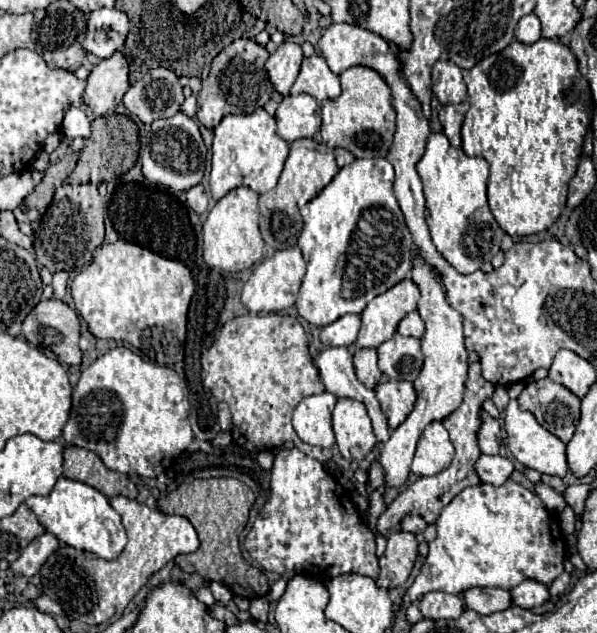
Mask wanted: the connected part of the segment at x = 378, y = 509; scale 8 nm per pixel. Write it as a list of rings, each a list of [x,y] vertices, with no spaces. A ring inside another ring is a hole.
[[[372,491],[372,493],[370,493],[370,515],[368,515],[368,525],[370,525],[372,529],[374,529],[374,525],[376,525],[378,515],[380,515],[384,509],[386,509],[386,503],[384,503],[382,495],[380,495],[378,491]]]

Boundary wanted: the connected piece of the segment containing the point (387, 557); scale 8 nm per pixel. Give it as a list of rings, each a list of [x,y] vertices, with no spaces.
[[[394,531],[388,535],[388,545],[380,557],[380,575],[376,583],[380,589],[394,589],[406,583],[414,561],[418,557],[418,541],[412,533]]]

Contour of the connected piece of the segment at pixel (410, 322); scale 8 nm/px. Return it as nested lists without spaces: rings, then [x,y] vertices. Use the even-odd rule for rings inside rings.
[[[418,311],[408,313],[408,315],[400,321],[398,333],[400,333],[400,335],[408,335],[408,337],[416,337],[416,339],[420,339],[420,337],[424,335],[424,321],[422,321],[422,317],[418,315]]]

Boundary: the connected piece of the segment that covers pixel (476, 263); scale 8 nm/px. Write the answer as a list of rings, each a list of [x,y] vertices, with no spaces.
[[[432,133],[416,169],[424,183],[426,223],[438,253],[458,273],[470,275],[478,271],[500,251],[504,237],[486,201],[488,163],[482,157],[468,157],[462,149],[452,147],[444,133]]]

